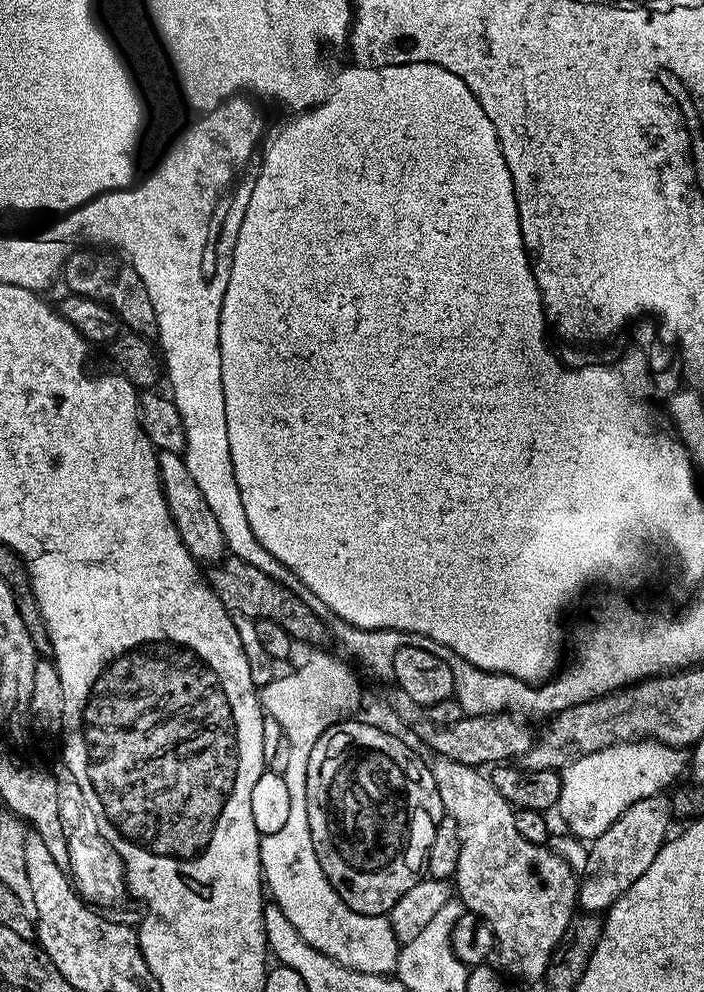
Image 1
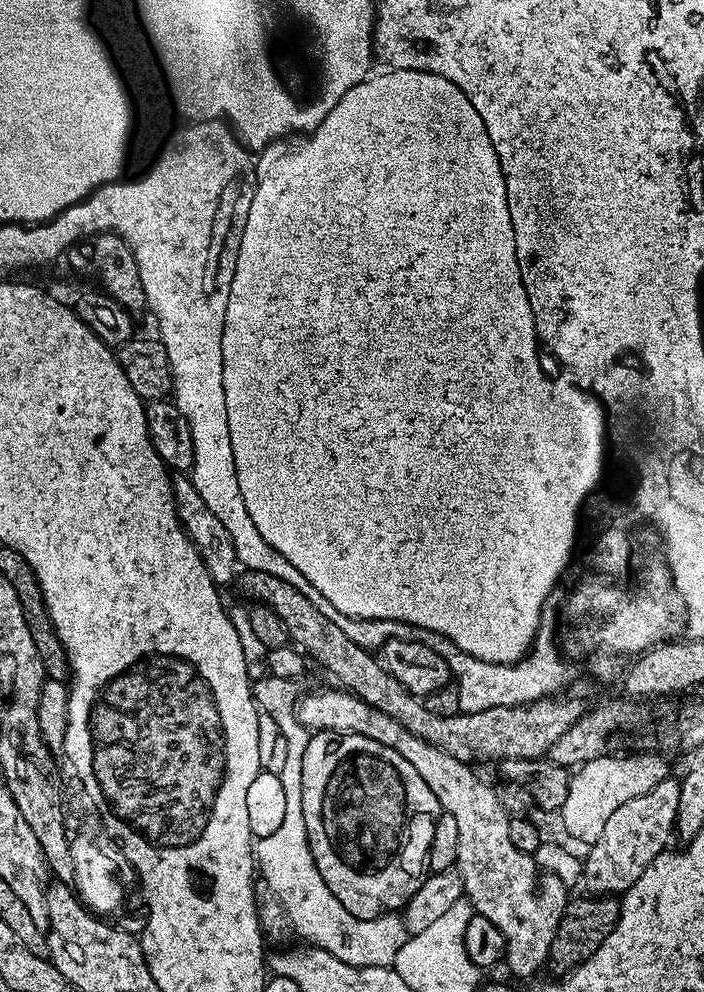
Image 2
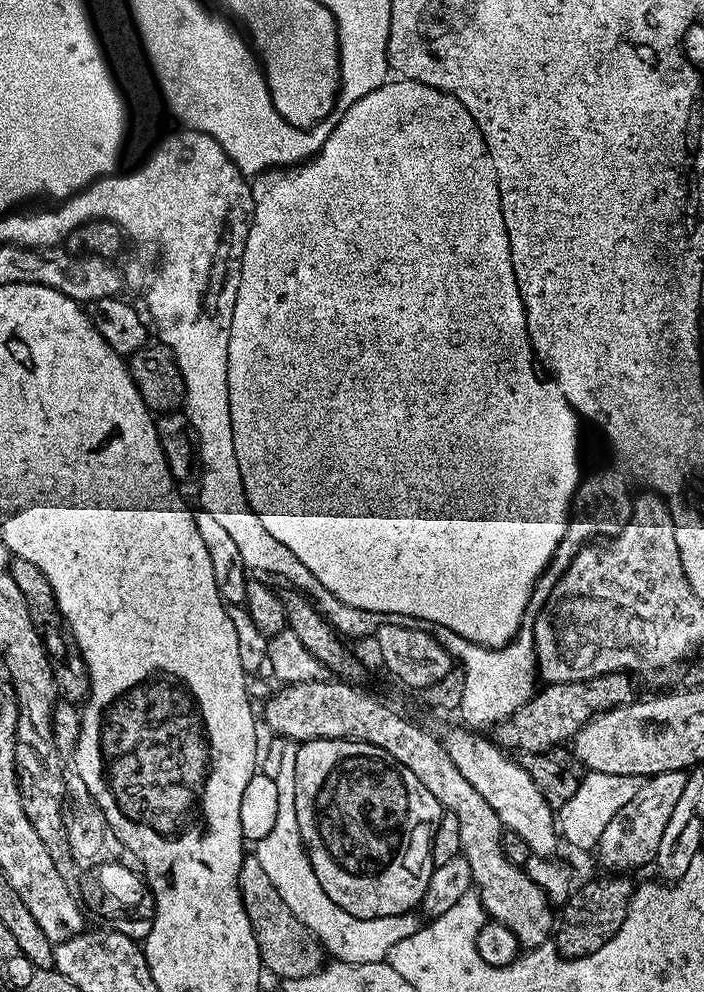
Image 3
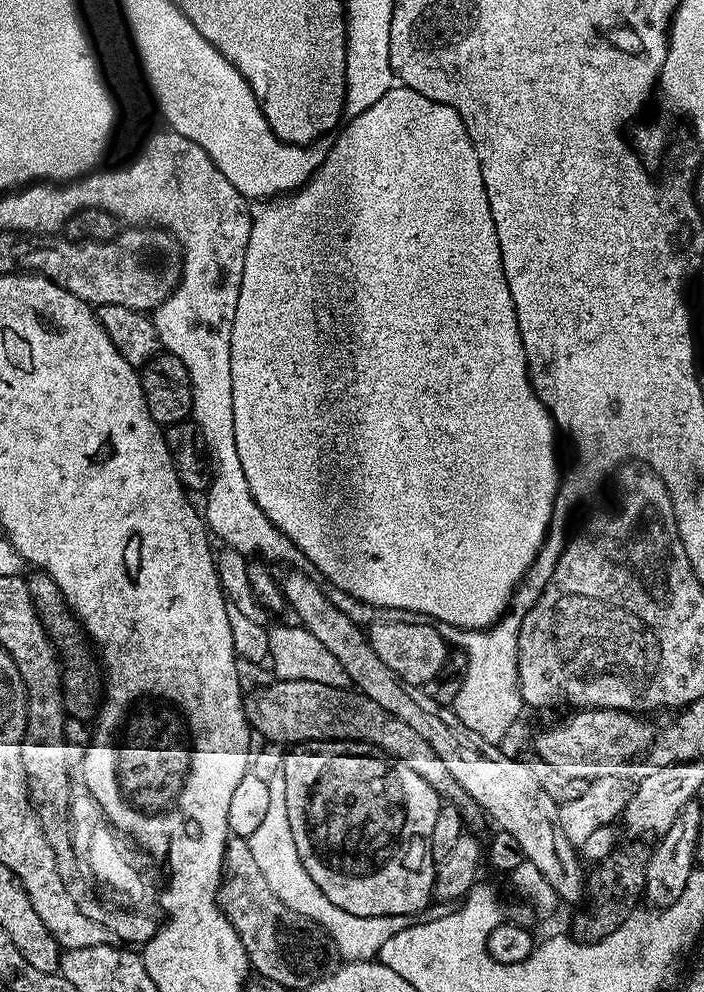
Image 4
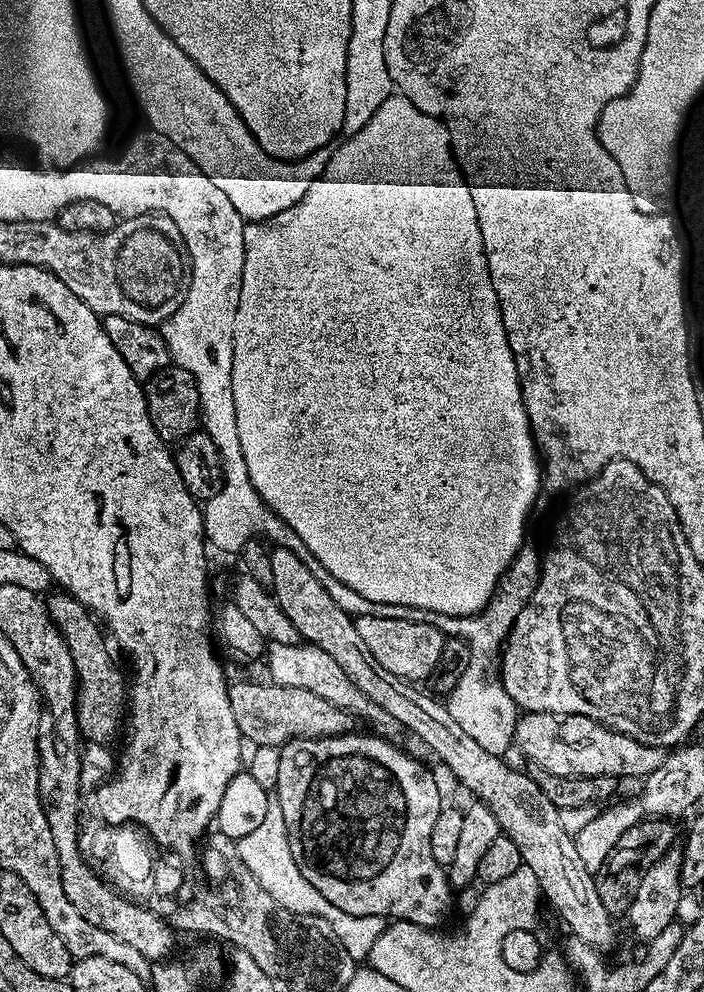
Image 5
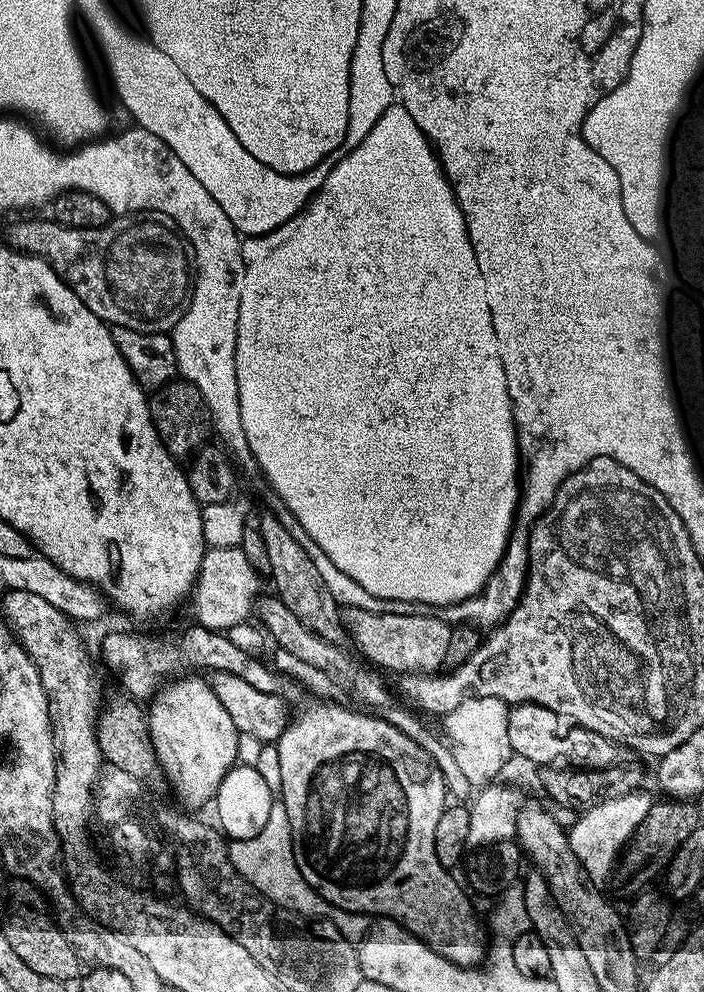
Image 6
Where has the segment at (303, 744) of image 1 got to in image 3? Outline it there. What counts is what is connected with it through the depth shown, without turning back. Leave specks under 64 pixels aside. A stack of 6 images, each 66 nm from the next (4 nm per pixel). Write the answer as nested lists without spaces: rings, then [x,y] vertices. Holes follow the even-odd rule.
[[[288,746],[281,754],[280,769],[274,772],[274,779],[278,786],[278,818],[274,818],[270,834],[254,844],[254,855],[258,862],[262,862],[262,870],[266,870],[270,882],[274,882],[274,890],[282,894],[282,902],[286,902],[286,906],[290,906],[290,910],[294,910],[300,921],[315,934],[325,953],[333,961],[341,964],[379,964],[387,961],[395,944],[402,942],[402,938],[410,938],[410,934],[420,929],[421,917],[415,911],[410,911],[363,920],[354,914],[346,914],[342,906],[335,904],[326,890],[322,890],[322,882],[318,882],[310,866],[308,851],[304,849],[298,830],[295,747]]]

